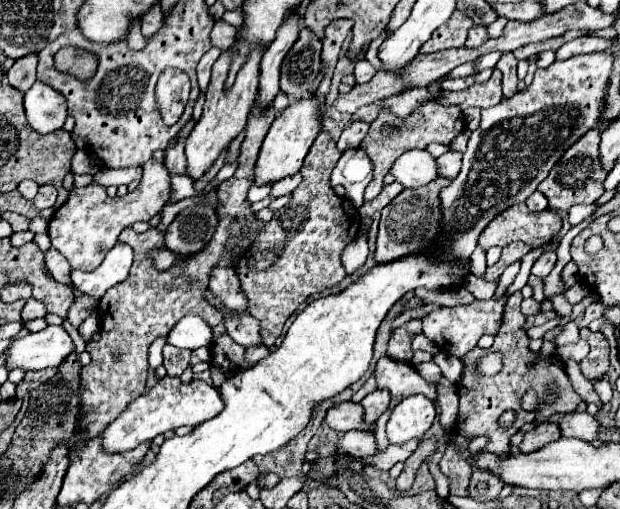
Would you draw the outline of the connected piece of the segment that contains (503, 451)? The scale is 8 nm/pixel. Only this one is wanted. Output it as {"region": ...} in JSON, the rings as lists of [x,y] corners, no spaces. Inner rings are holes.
{"region":[[[521,291],[512,293],[512,297],[508,299],[508,305],[506,305],[506,311],[504,311],[504,323],[500,327],[500,331],[496,333],[498,341],[494,341],[494,345],[490,347],[490,351],[504,351],[504,369],[494,375],[494,377],[488,377],[488,379],[478,379],[474,377],[472,373],[472,363],[482,355],[486,353],[484,349],[472,349],[470,353],[466,353],[462,357],[462,365],[464,365],[464,371],[462,371],[462,381],[456,383],[456,387],[460,387],[460,411],[458,411],[458,421],[454,425],[454,433],[456,435],[462,435],[466,439],[476,439],[476,437],[488,437],[488,445],[482,449],[482,453],[494,453],[498,457],[506,457],[508,451],[510,451],[510,437],[520,431],[520,427],[528,421],[534,421],[536,415],[542,415],[545,419],[549,419],[550,415],[554,413],[572,413],[576,409],[576,405],[582,401],[580,395],[574,391],[570,379],[568,379],[568,373],[564,369],[564,363],[556,357],[540,357],[540,353],[534,353],[530,351],[530,337],[526,335],[526,331],[522,329],[526,321],[526,316],[522,315],[520,305],[523,301]],[[500,341],[506,341],[506,345],[500,347]],[[558,381],[558,387],[560,387],[560,401],[558,405],[538,405],[538,411],[524,411],[520,401],[524,397],[524,393],[528,389],[534,389],[538,393],[538,401],[542,399],[542,393],[548,389],[550,383]],[[506,409],[514,409],[518,413],[518,419],[516,423],[508,429],[508,431],[498,431],[496,427],[496,419],[502,415],[502,411]]]}

